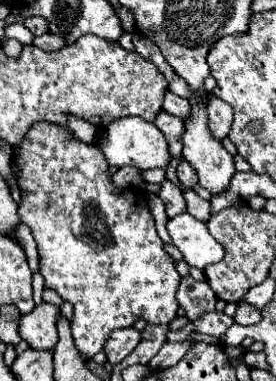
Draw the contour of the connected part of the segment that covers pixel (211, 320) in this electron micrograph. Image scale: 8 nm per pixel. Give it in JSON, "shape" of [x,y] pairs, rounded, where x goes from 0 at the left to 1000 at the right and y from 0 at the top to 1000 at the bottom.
{"shape":[[[797,816],[739,822],[739,827],[725,827],[725,837],[681,843],[681,853],[667,864],[609,869],[609,895],[674,895],[674,890],[688,890],[696,874],[739,874],[739,879],[768,879],[768,885],[804,885],[812,869],[841,848],[848,848],[848,837],[812,827],[812,822],[797,822]]]}

